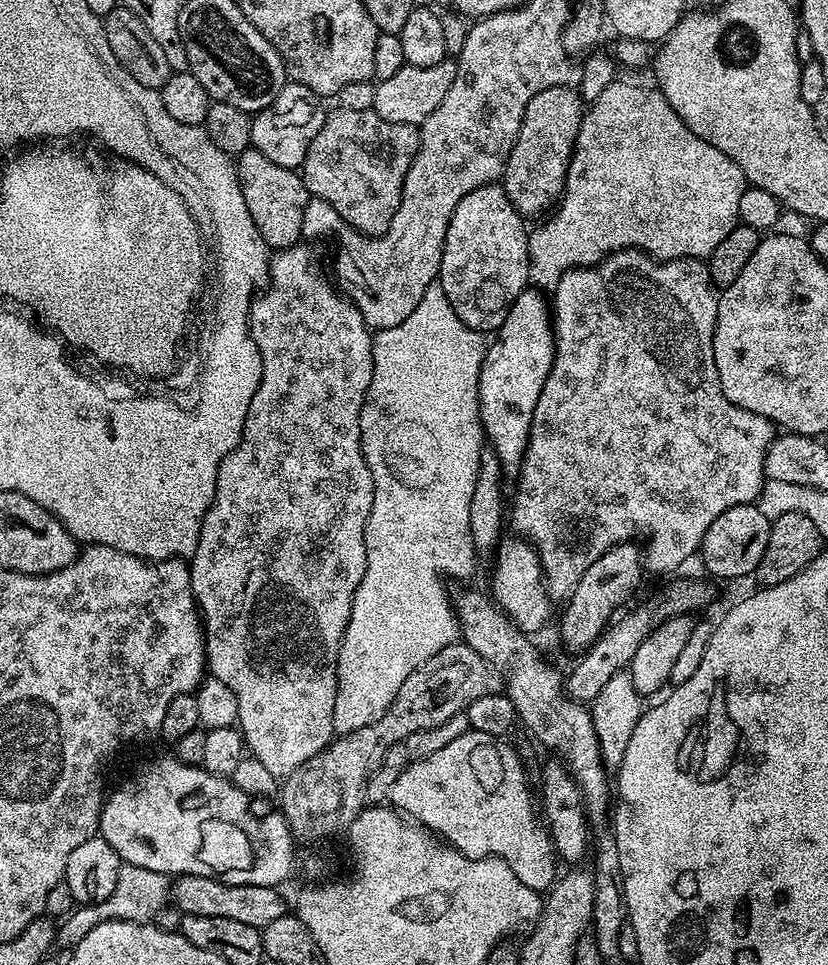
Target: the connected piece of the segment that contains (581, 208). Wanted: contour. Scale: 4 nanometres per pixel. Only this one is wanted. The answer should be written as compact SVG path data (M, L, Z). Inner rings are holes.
M613 82L610 86L606 86L606 90L602 90L602 94L598 94L598 98L587 105L584 120L578 130L576 145L568 163L563 195L551 209L550 215L541 219L537 223L541 224L536 229L533 227L529 231L528 279L537 289L555 289L562 274L566 274L571 268L588 268L592 264L600 263L614 252L623 252L626 248L639 248L641 252L648 253L654 260L704 260L714 250L714 246L718 246L718 242L722 242L722 238L726 238L726 234L730 234L730 230L736 228L740 219L738 202L742 202L742 194L746 187L740 167L730 158L726 158L726 154L722 154L718 146L710 146L710 142L698 138L698 134L694 134L694 130L690 130L690 126L686 126L686 122L678 118L674 106L666 102L659 88L655 86L643 88L640 84L620 83Z

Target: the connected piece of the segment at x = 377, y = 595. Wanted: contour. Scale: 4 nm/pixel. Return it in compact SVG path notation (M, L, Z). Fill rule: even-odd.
M439 282L431 284L422 294L422 302L414 306L414 310L398 326L381 328L372 337L372 361L374 370L370 378L368 393L364 395L364 405L360 411L360 445L366 458L366 466L370 466L370 474L374 478L374 506L370 506L370 518L366 522L366 574L362 574L362 582L358 582L358 590L354 594L354 606L350 610L350 622L344 631L340 643L340 653L336 663L336 705L334 706L334 722L336 732L343 734L362 730L362 726L370 726L386 714L390 702L402 690L402 682L422 666L438 650L457 643L460 636L460 623L456 620L450 592L444 589L444 576L453 576L456 580L464 580L476 568L478 553L470 534L470 494L474 494L474 482L478 482L478 466L480 452L486 446L484 428L480 424L480 395L478 394L478 378L480 367L484 361L486 340L481 333L475 332L458 314L454 314L454 306L450 306L450 298L446 298L446 290L442 290Z

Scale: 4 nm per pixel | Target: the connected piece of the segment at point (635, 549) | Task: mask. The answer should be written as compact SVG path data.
M639 543L615 544L613 548L606 550L606 554L602 554L602 558L598 558L598 562L594 562L594 566L586 570L586 574L582 574L578 586L574 586L571 596L567 597L565 604L568 605L560 616L561 642L575 654L583 653L625 607L623 604L635 594L636 587L640 584L640 575L645 575L645 572L646 565Z

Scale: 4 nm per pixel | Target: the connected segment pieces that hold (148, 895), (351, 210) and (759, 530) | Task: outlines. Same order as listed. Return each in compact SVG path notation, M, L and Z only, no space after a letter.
M121 863L118 872L118 882L115 883L114 891L108 899L94 904L85 904L75 907L57 927L56 939L59 947L73 948L78 942L94 930L94 926L104 921L124 920L151 923L154 914L160 908L165 907L167 896L169 899L171 881L162 872L148 870L146 867L134 866L133 864Z
M339 106L333 108L333 112L331 109L325 115L318 134L314 134L310 150L306 150L302 175L308 195L330 202L330 206L334 206L339 216L357 232L371 237L384 236L400 205L402 186L406 182L410 162L414 162L414 154L418 154L420 129L415 124L386 122L386 118L372 110L346 110Z
M755 503L730 506L730 510L722 510L722 514L718 514L714 522L710 522L710 530L706 530L700 543L698 560L704 563L709 577L717 576L720 580L736 580L739 576L751 577L758 562L762 562L766 542L770 542L771 529L772 521L766 518L766 514L762 514L762 510Z

